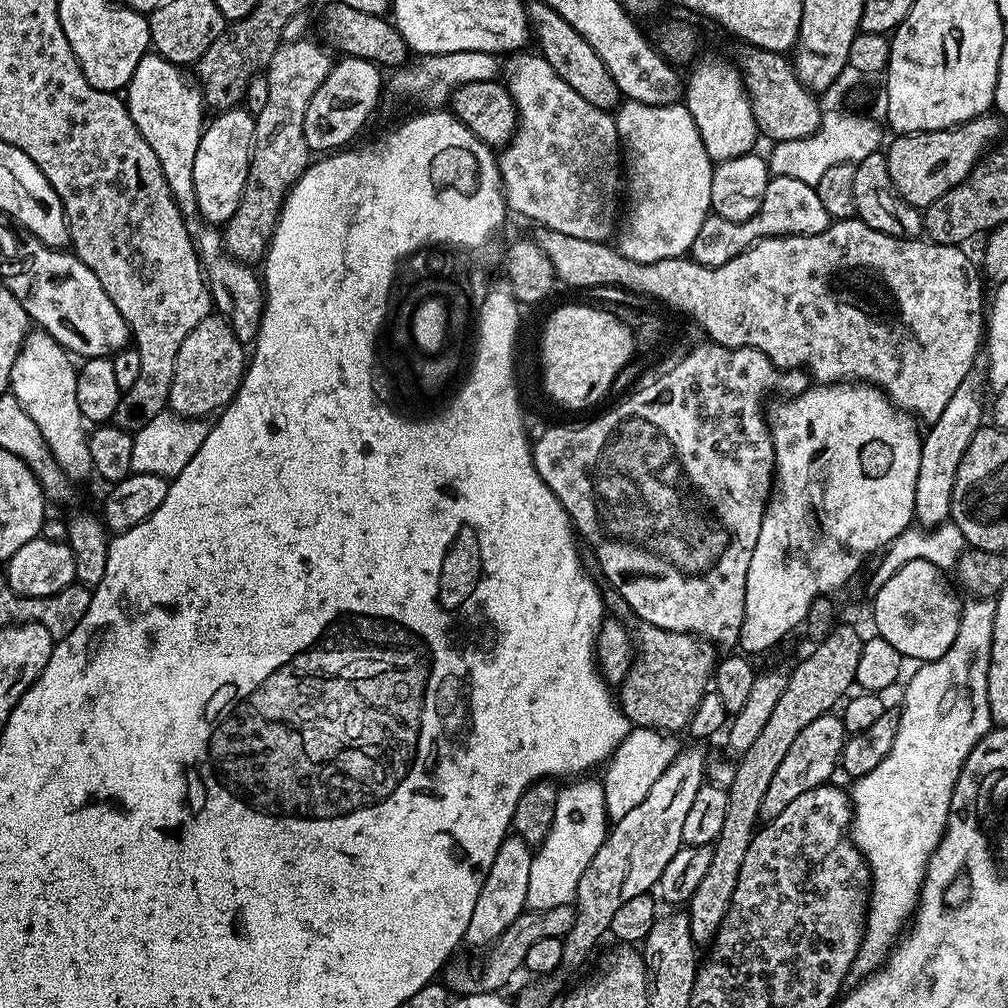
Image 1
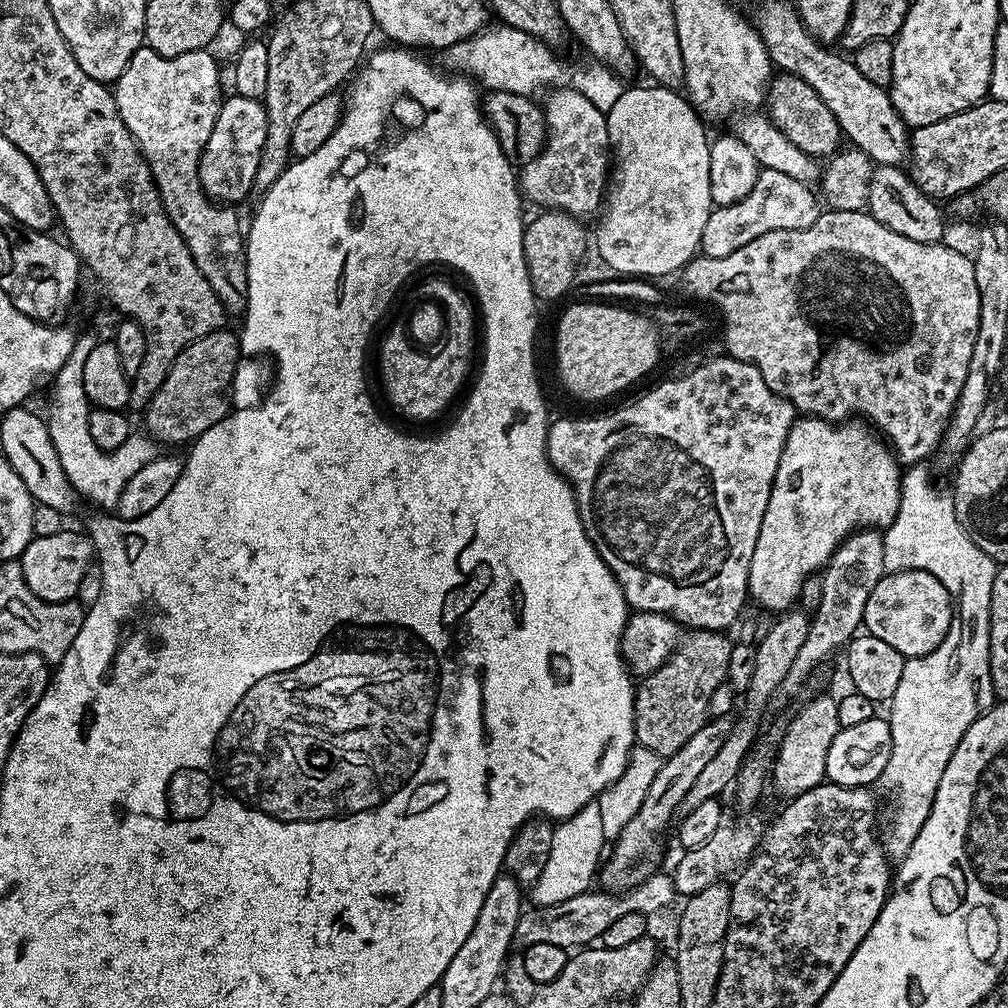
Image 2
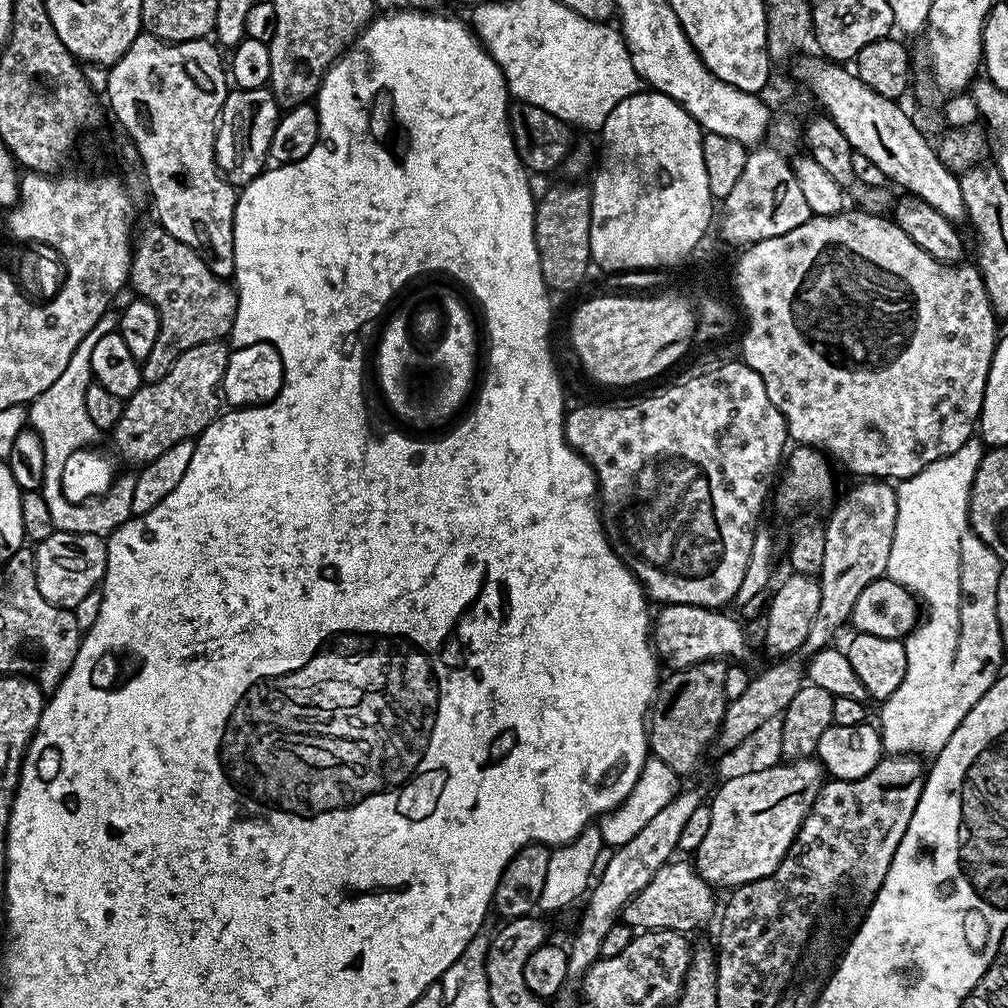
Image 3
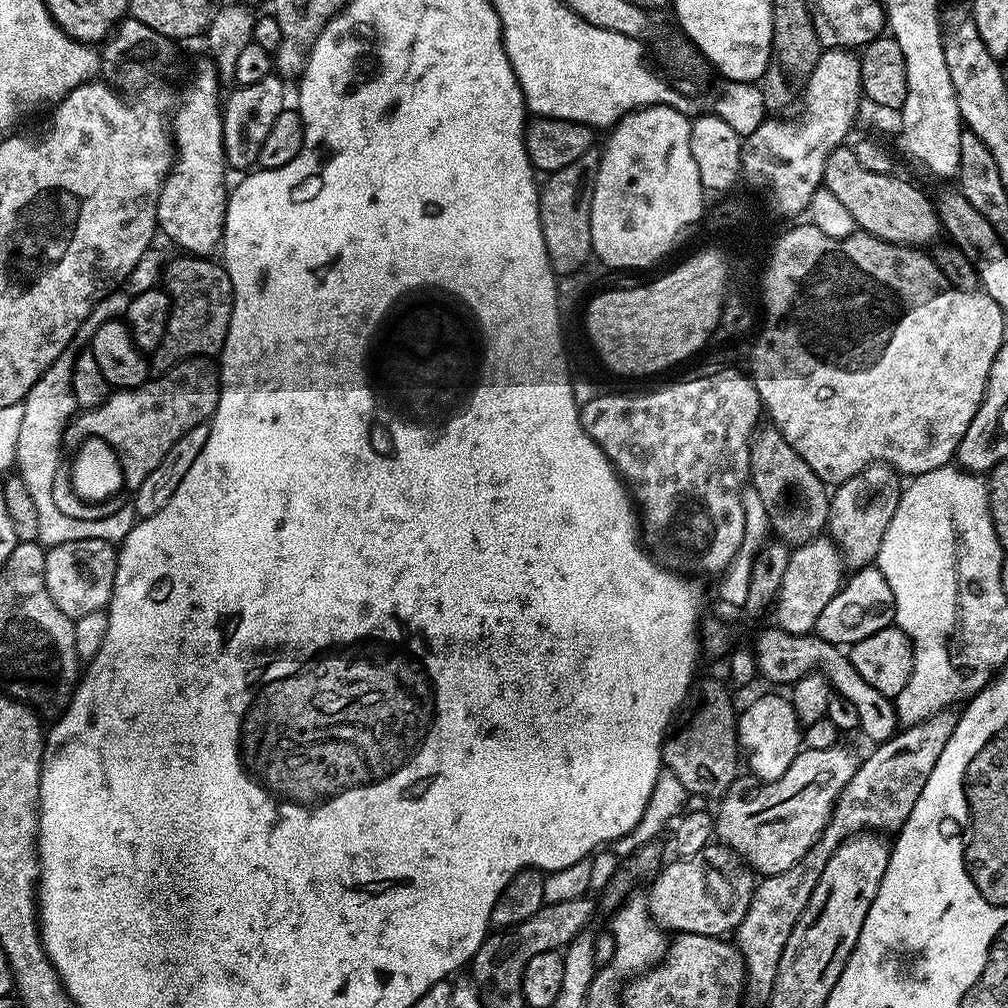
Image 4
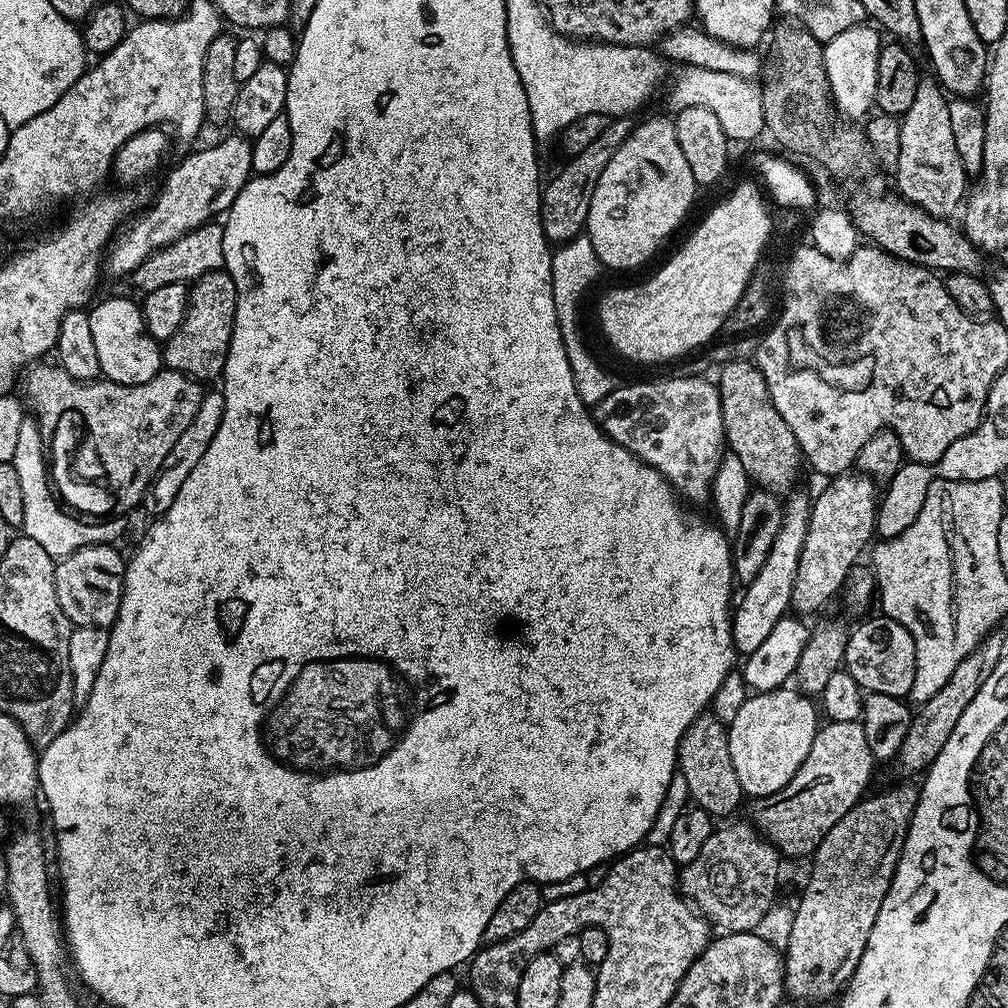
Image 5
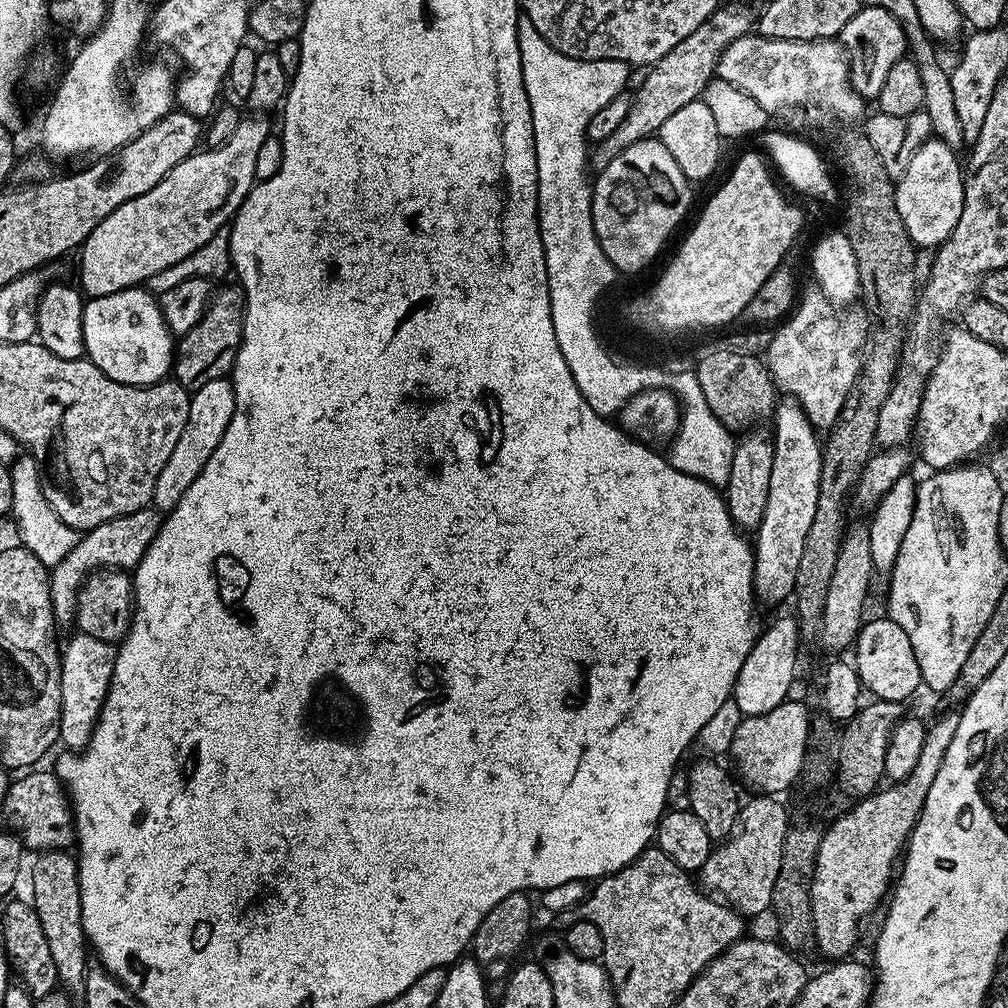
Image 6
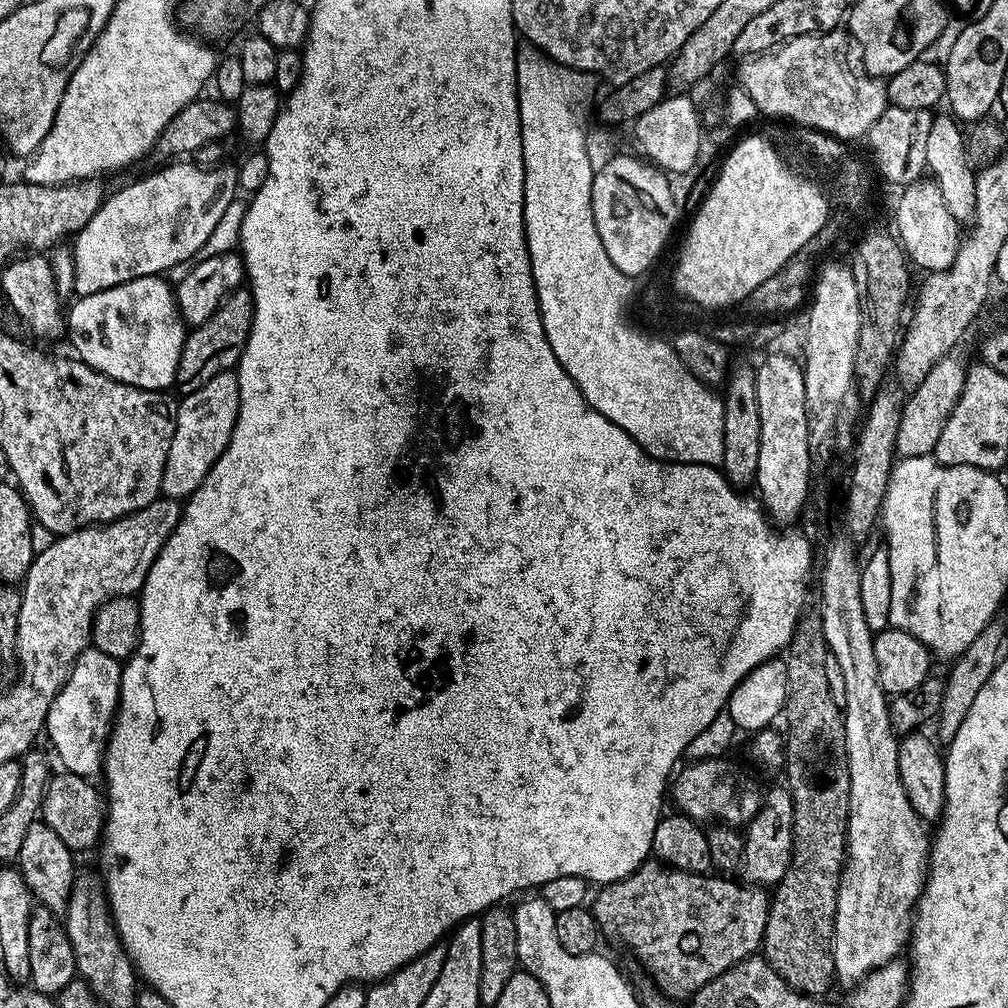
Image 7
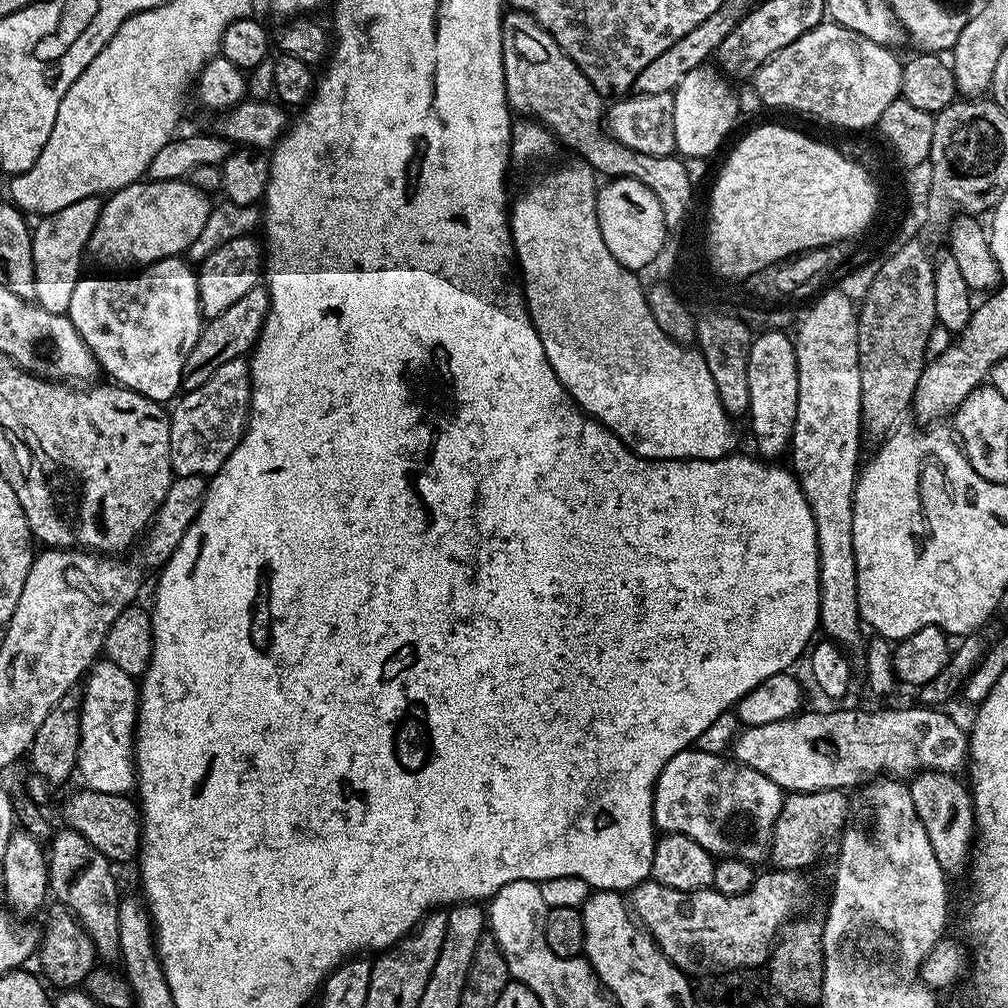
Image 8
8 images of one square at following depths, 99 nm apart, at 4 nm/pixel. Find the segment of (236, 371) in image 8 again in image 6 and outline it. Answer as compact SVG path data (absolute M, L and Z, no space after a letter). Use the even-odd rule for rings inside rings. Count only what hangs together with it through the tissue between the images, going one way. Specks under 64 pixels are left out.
M225 378L206 382L206 386L195 389L191 393L190 414L186 418L186 426L182 426L182 435L174 442L174 450L170 458L166 458L166 466L162 466L162 474L158 474L158 482L154 482L152 504L161 513L167 514L190 490L190 482L202 474L202 466L210 462L210 454L218 450L218 442L222 442L222 434L226 434L226 426L230 426L230 418L234 418L236 403L231 379Z

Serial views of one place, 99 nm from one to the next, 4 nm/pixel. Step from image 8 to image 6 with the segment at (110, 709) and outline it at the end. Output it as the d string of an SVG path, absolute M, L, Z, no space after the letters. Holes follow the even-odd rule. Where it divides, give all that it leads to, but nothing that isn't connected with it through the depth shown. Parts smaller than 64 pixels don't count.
M77 631L76 636L72 636L68 640L68 645L63 645L62 655L60 658L60 681L62 682L62 710L60 711L60 738L59 743L65 744L68 750L83 750L88 745L88 740L92 736L92 731L96 729L96 720L100 717L102 706L106 702L106 694L110 690L110 682L114 674L114 662L116 661L116 648L113 645L102 642L102 638L90 638L90 634Z

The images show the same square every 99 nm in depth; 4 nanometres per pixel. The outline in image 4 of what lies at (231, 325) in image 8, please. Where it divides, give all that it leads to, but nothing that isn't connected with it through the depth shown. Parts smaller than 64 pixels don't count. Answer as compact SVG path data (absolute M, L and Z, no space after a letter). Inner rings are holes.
M180 254L177 260L169 259L163 269L163 279L168 279L166 291L172 309L166 322L166 334L151 353L150 368L153 373L163 374L193 358L216 358L224 349L226 334L232 317L232 283L223 263L215 259L191 254Z

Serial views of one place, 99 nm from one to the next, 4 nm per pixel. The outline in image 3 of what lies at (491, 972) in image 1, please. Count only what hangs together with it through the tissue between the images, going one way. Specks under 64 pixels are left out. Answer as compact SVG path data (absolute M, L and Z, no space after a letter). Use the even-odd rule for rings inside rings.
M676 858L664 864L662 870L650 878L650 882L630 902L626 902L622 913L623 923L629 924L634 930L653 932L654 930L674 930L692 934L695 928L700 928L712 916L716 908L716 896L713 885L707 884L695 867L688 864L684 858Z

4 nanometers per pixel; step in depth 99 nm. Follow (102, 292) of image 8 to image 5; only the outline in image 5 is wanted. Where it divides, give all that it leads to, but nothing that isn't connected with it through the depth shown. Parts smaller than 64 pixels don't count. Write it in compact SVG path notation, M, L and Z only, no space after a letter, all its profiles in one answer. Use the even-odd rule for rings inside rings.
M114 295L107 299L101 304L93 303L88 312L101 373L116 384L150 382L162 371L161 345L146 330L144 315L135 299Z

